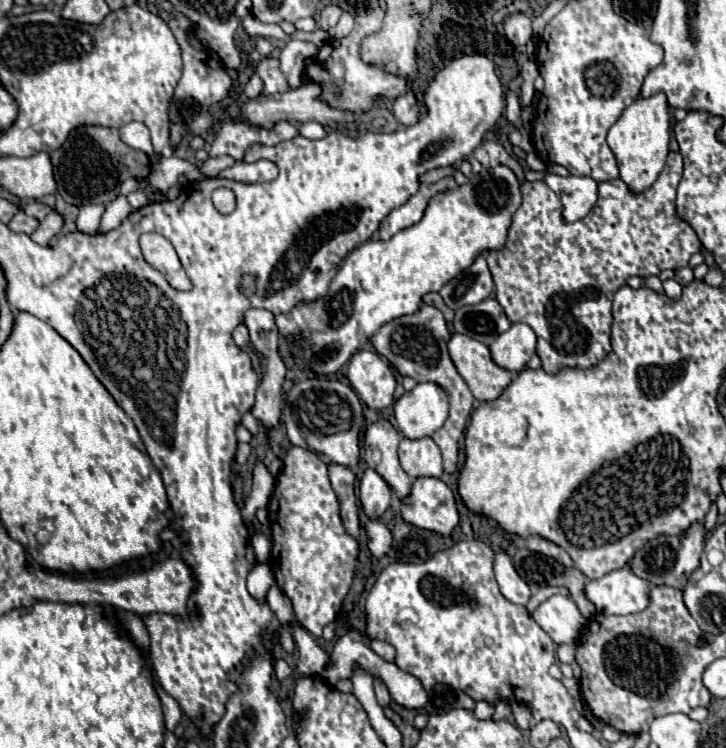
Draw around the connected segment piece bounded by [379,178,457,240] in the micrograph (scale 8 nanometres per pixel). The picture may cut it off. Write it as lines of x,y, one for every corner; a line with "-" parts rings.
441,178
435,184
423,184
419,188
419,192
415,196
411,196
403,206
399,206
399,208
391,210
391,214
387,214
387,218
381,222
381,228
379,228
381,240
389,240
399,230
405,230
405,228
417,224
423,218
423,212
427,208
429,198
433,198
439,192
453,190
455,186
457,184
453,178

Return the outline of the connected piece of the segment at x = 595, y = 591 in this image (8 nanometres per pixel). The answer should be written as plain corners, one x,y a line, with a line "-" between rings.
621,568
587,582
585,592
599,612
635,614
649,606
651,586
645,578
633,574
631,568

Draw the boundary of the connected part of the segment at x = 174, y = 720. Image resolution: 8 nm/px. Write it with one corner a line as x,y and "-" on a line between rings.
157,684
157,692
159,692
159,698
161,698
161,702
163,702
165,726
167,726
167,730
169,730
169,732
173,732
173,730
175,730
175,726
181,722
181,708
179,708
179,704
177,704
169,694
165,694
165,692
161,690
161,686
159,686
159,684

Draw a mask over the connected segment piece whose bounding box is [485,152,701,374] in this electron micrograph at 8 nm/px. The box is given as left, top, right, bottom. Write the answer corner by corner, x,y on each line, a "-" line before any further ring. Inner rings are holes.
669,152
667,164
655,184
643,192
633,192
621,178
599,184
595,208
577,222
563,222
559,196
545,182
521,182
523,202
511,218
507,242
499,250
487,250
485,260
493,274
495,296
511,322
523,322
537,334
537,354
549,374
565,366
591,368
611,352
611,302
629,276
647,278
661,270
677,270
689,264
691,254
701,252
701,242
691,226
675,210
677,184
683,160
679,152

